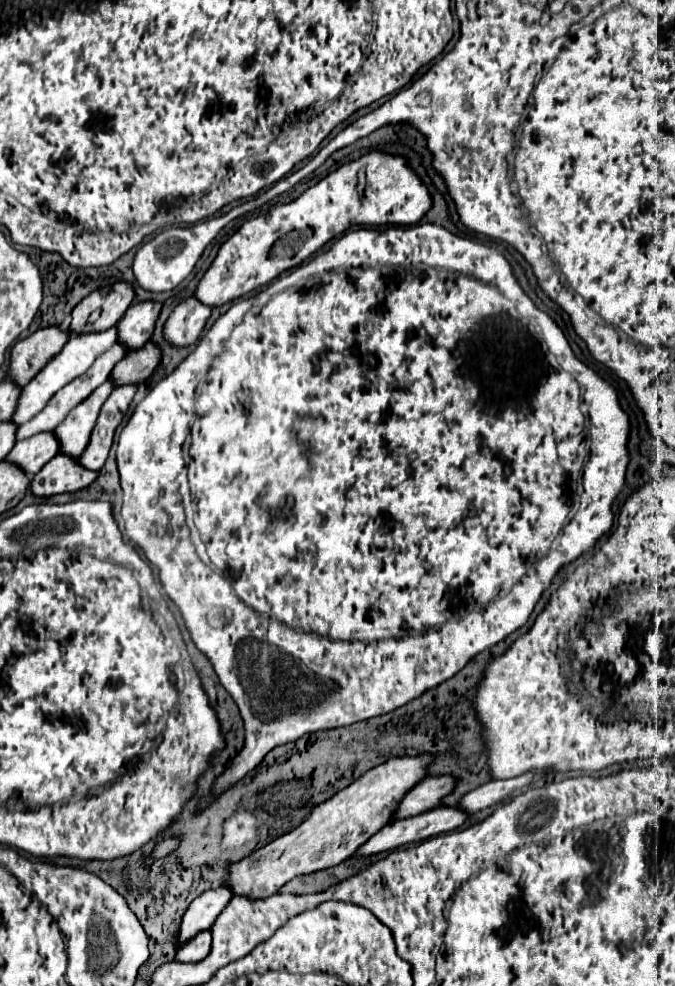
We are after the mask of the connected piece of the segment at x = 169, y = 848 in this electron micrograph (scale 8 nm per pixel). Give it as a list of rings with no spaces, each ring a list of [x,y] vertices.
[[[165,836],[165,838],[157,844],[157,848],[155,848],[155,858],[161,858],[161,856],[171,854],[175,848],[177,848],[177,840],[173,840],[173,838]]]

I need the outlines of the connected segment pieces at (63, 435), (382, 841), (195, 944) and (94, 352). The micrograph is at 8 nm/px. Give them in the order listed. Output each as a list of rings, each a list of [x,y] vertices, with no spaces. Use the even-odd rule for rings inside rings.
[[[109,378],[103,386],[99,386],[99,390],[95,390],[87,402],[79,404],[55,430],[59,442],[61,442],[61,452],[63,454],[73,454],[79,456],[83,454],[83,450],[89,446],[91,440],[91,432],[97,424],[101,406],[105,404],[105,400],[109,398],[109,394],[115,390],[115,382]]]
[[[437,806],[433,810],[427,810],[417,816],[401,818],[397,822],[387,824],[375,838],[363,844],[363,850],[359,850],[355,856],[371,856],[385,850],[395,850],[399,846],[419,842],[443,832],[451,832],[459,828],[467,820],[467,812],[459,806]]]
[[[203,930],[201,934],[193,936],[191,940],[183,942],[177,950],[175,960],[179,962],[199,962],[203,956],[207,956],[211,950],[211,932]]]
[[[113,326],[111,330],[105,330],[105,332],[87,332],[87,334],[73,334],[69,338],[69,342],[65,344],[65,348],[61,350],[59,356],[55,356],[25,388],[23,388],[23,394],[19,398],[19,406],[15,410],[15,416],[11,418],[13,422],[17,424],[23,424],[27,420],[31,420],[37,412],[43,410],[43,406],[49,402],[49,398],[61,390],[65,384],[69,384],[71,380],[75,380],[77,376],[81,376],[83,372],[87,372],[91,368],[91,364],[95,362],[95,358],[99,354],[103,354],[105,350],[109,350],[113,344],[117,342],[117,328]]]

